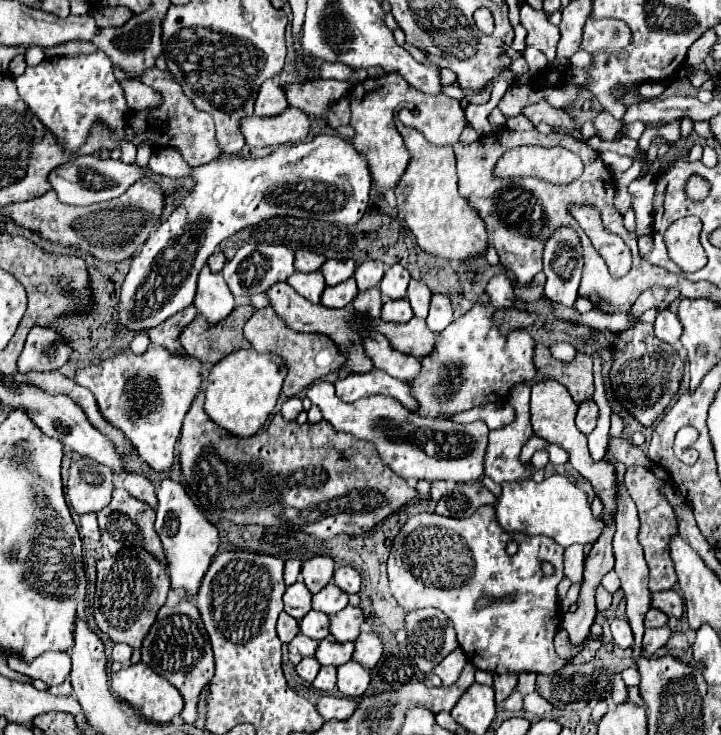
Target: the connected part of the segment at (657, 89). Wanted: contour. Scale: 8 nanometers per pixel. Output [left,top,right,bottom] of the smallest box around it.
[637,82,663,100]

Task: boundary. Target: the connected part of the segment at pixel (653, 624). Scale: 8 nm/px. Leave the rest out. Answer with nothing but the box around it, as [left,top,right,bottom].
[645,608,667,628]

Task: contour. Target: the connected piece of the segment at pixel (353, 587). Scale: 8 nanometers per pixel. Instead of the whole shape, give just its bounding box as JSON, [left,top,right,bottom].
[333,566,361,594]

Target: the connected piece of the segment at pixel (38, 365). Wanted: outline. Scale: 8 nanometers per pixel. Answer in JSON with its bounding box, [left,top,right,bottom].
[17,326,69,374]

